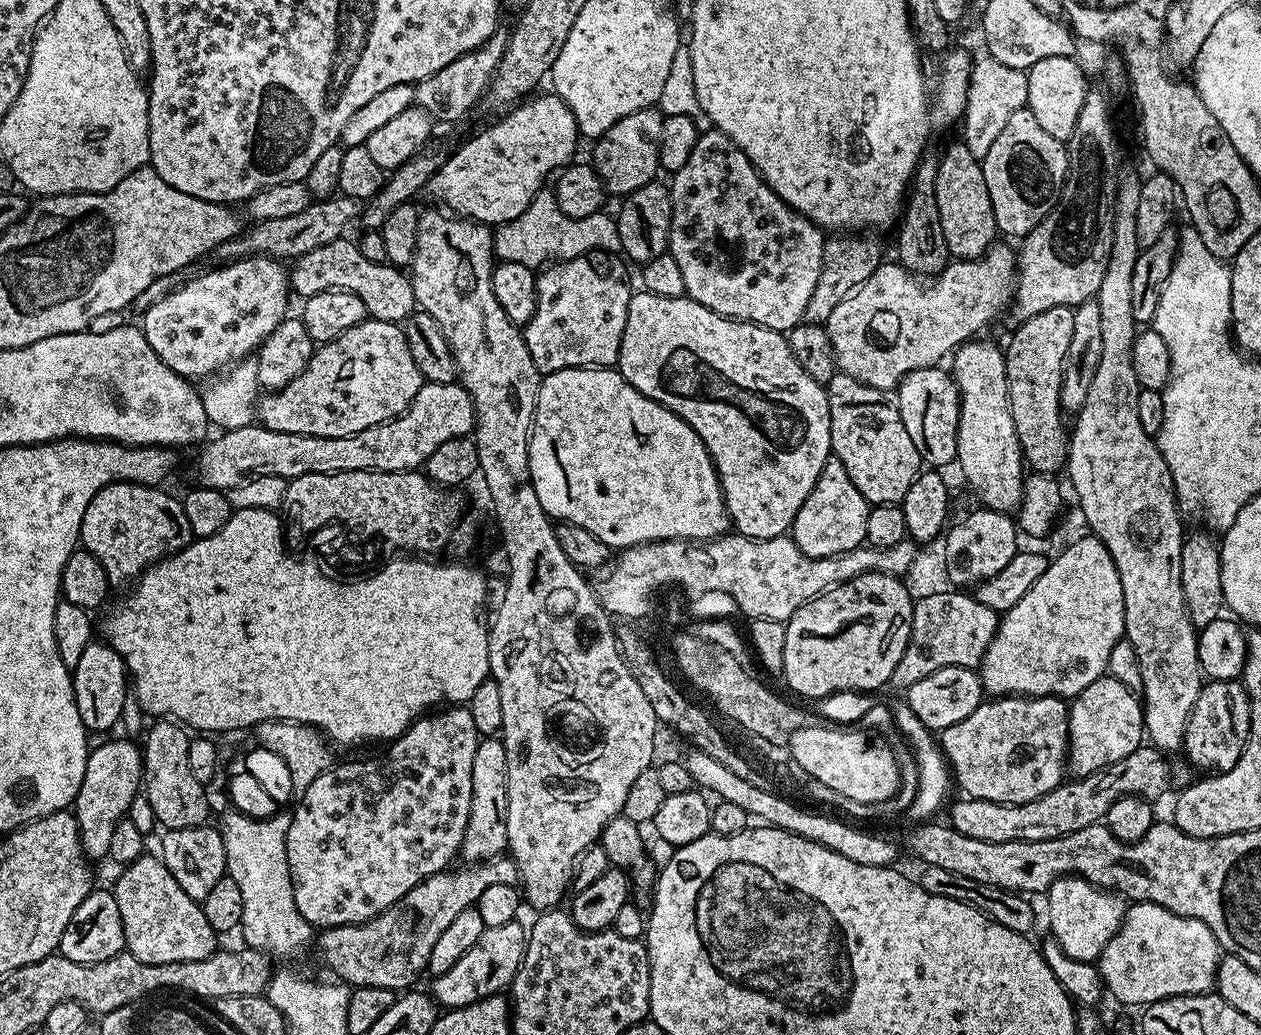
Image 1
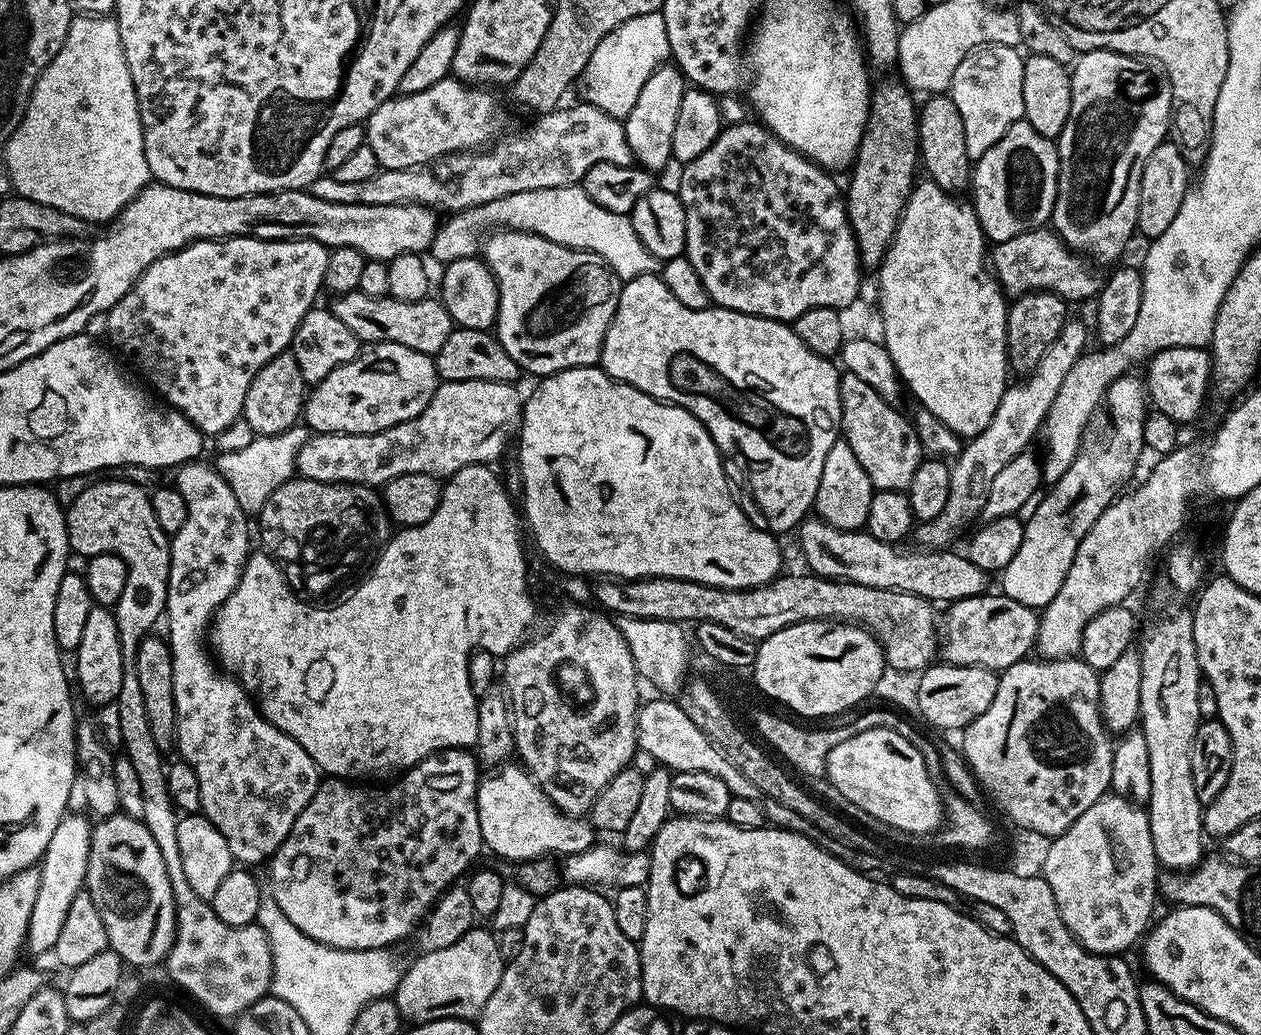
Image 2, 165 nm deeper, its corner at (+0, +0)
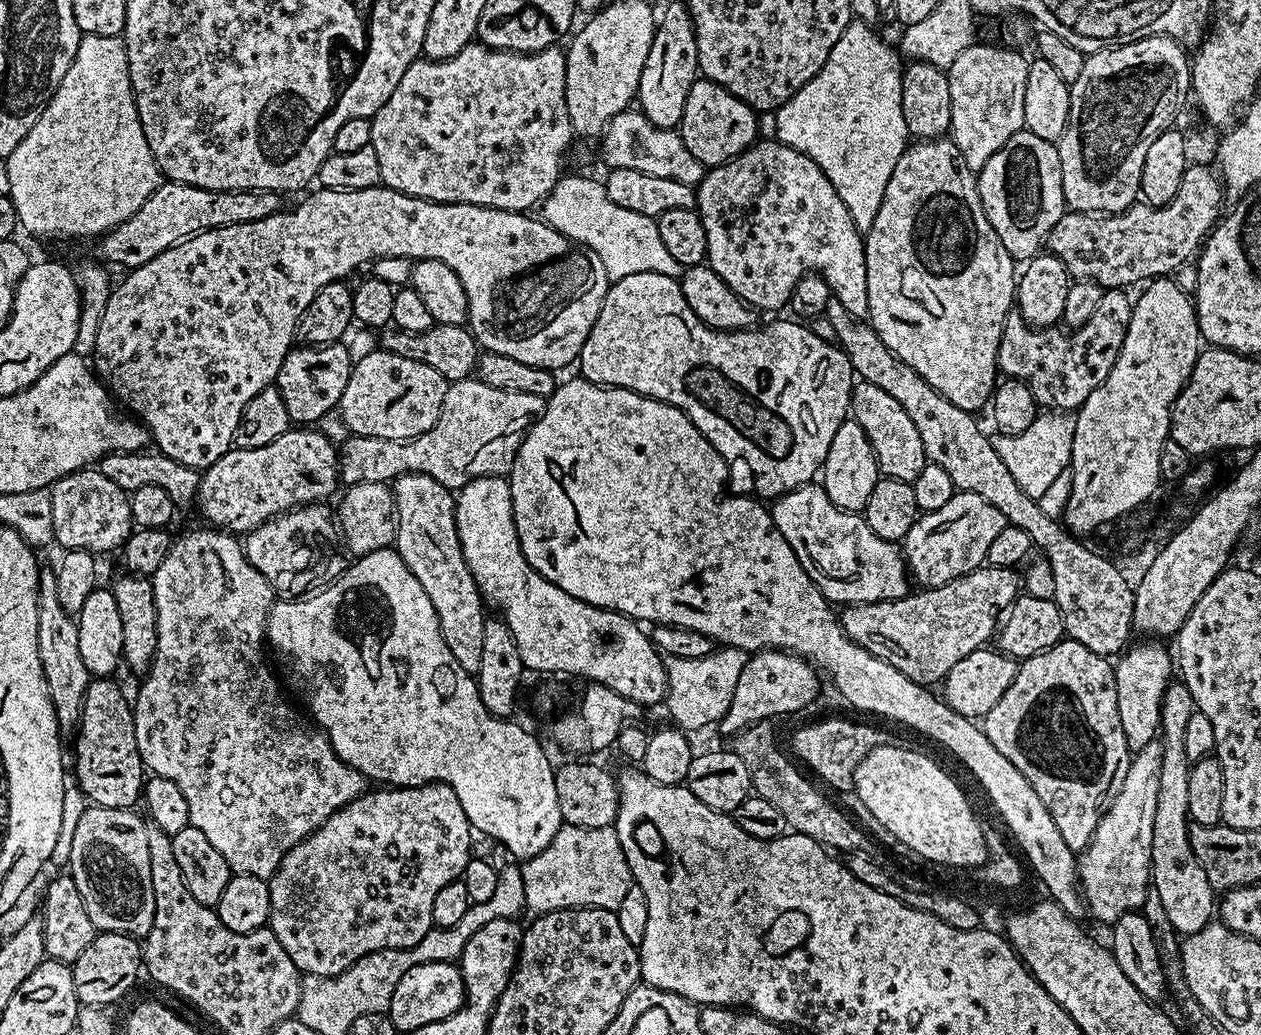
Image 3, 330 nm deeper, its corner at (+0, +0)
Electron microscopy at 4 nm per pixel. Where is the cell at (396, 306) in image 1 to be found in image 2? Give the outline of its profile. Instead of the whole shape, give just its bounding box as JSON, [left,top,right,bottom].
[330,291,453,357]

